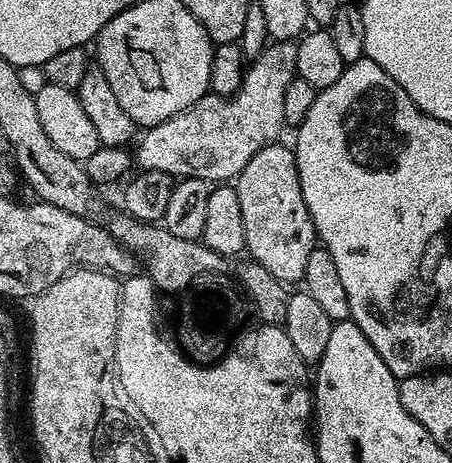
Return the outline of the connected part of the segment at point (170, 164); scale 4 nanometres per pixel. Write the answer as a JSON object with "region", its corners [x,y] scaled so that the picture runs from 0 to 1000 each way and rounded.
{"region":[[[644,89],[602,91],[571,123],[540,151],[538,179],[513,205],[480,205],[460,201],[447,205],[418,235],[400,235],[374,261],[356,261],[347,270],[323,276],[305,302],[308,320],[294,326],[294,352],[308,369],[354,369],[374,374],[396,387],[454,387],[469,400],[491,397],[496,391],[518,389],[551,356],[560,330],[580,317],[611,307],[619,298],[617,281],[631,274],[631,201],[639,184],[657,166],[653,134],[657,106]]]}

